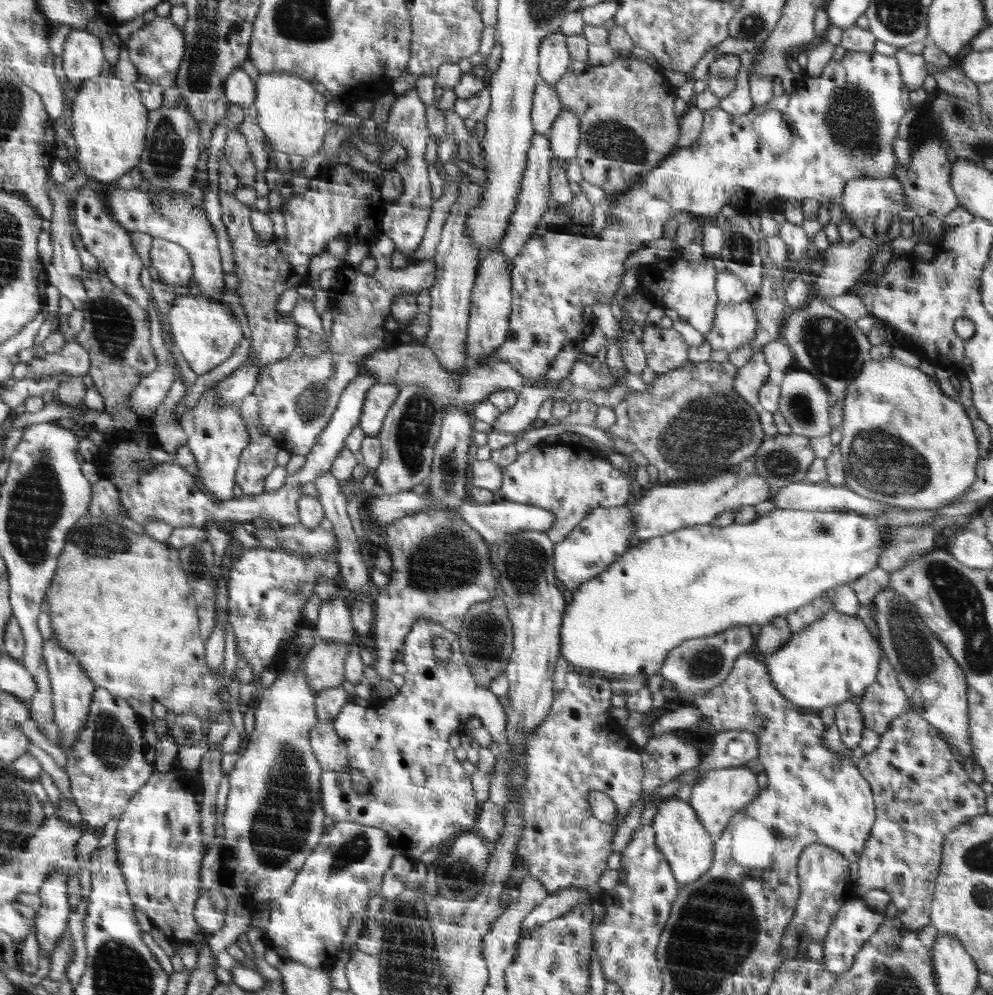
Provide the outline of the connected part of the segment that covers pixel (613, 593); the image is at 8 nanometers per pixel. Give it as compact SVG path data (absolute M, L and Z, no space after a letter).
M774 509L767 515L758 516L751 523L730 524L728 526L715 527L708 524L686 527L685 529L675 530L673 533L663 534L661 537L654 537L641 541L637 546L629 547L628 552L618 557L604 573L598 577L592 578L585 585L581 585L578 591L573 593L573 599L570 606L567 606L565 621L561 624L561 654L575 669L583 673L594 674L602 672L606 678L611 681L618 679L619 676L639 674L646 678L660 673L662 665L665 664L666 657L678 645L696 637L708 637L714 633L721 633L734 624L770 624L772 618L776 616L786 616L787 613L796 610L802 606L810 604L822 593L834 589L842 584L850 584L874 570L878 564L883 544L887 542L885 532L889 525L879 520L871 519L852 511L808 511L808 510L790 510Z

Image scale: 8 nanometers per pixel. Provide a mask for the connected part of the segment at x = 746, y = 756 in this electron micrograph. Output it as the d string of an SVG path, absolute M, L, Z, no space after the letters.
M727 730L713 738L710 752L695 768L701 774L708 771L740 767L759 755L758 737L749 730Z

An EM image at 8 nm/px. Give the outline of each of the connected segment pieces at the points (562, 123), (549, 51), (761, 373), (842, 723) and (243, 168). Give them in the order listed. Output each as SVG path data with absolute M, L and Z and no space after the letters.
M563 108L560 116L553 122L548 137L552 143L553 156L566 166L570 159L577 156L580 138L579 118L568 112L568 108Z
M558 31L541 42L540 80L555 85L569 71L572 58L567 49L566 37Z
M758 352L752 356L746 365L742 366L741 372L737 376L735 388L750 406L759 410L759 390L768 382L770 368L766 363L765 356Z
M845 700L836 705L835 725L838 727L840 739L848 749L859 746L864 728L862 713L852 700Z
M233 129L227 133L223 147L223 158L234 168L241 184L254 186L257 171L253 163L252 153L246 145L244 135L238 129Z

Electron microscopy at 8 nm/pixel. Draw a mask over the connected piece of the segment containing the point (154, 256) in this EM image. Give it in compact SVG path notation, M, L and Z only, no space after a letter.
M153 238L150 258L164 283L186 286L193 280L193 261L189 251L178 243L165 238Z

